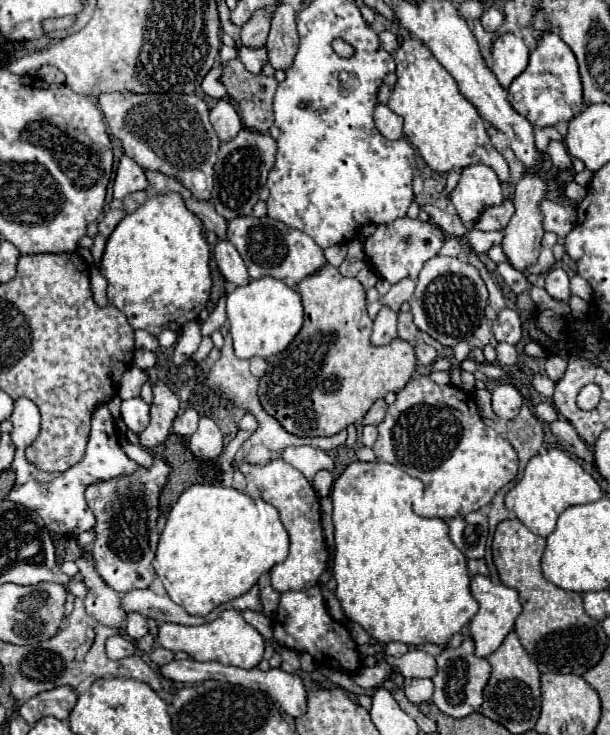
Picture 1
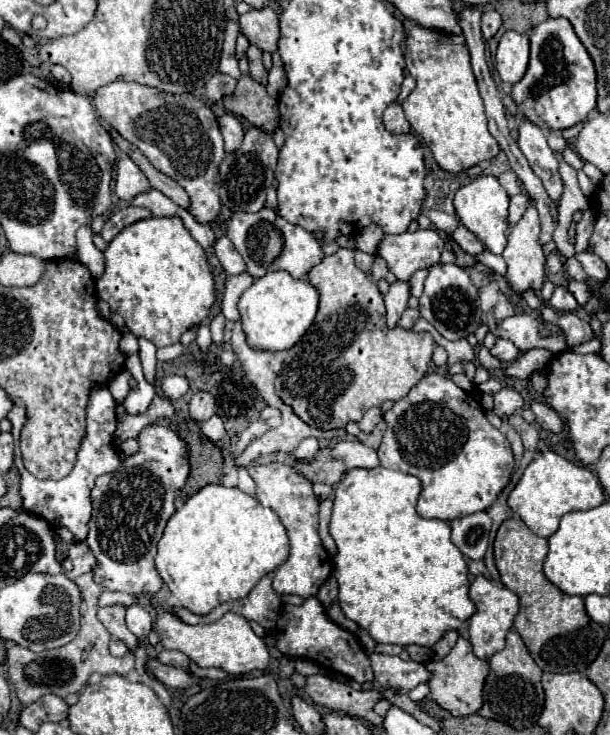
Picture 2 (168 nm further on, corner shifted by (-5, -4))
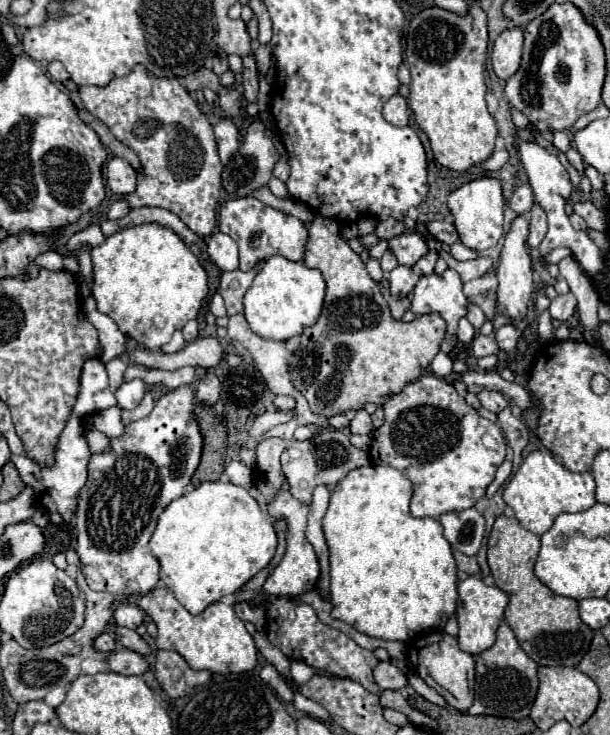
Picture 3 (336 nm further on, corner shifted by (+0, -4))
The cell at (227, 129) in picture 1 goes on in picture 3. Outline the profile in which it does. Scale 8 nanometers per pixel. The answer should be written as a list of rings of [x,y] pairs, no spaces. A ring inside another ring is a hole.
[[[221,119],[215,125],[215,139],[217,139],[219,157],[223,163],[227,163],[231,155],[239,149],[239,131],[231,119]]]

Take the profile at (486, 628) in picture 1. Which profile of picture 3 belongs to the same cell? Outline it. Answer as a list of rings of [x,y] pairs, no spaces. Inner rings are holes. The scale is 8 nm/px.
[[[467,577],[459,583],[459,603],[457,603],[457,621],[459,621],[459,647],[471,655],[487,651],[495,643],[497,627],[503,619],[509,595],[499,587],[487,587],[479,577]]]

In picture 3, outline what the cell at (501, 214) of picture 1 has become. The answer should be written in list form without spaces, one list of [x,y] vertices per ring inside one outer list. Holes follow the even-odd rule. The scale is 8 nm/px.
[[[523,183],[513,191],[513,197],[509,199],[509,209],[515,211],[517,215],[521,215],[521,213],[527,213],[533,207],[533,203],[535,203],[535,199],[533,199],[531,185]]]

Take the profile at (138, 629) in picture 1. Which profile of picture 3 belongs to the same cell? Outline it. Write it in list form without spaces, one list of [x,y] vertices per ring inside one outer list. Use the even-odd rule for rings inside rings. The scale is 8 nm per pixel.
[[[135,603],[121,605],[121,607],[115,611],[113,617],[115,617],[115,623],[117,623],[117,625],[127,627],[127,629],[137,629],[137,627],[143,623],[143,619],[145,619],[143,611],[141,611],[139,605],[135,605]]]

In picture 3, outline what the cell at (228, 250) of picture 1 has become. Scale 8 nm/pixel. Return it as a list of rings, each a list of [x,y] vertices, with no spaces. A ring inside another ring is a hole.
[[[221,231],[211,233],[211,237],[207,239],[207,253],[221,271],[235,271],[239,267],[237,243]]]

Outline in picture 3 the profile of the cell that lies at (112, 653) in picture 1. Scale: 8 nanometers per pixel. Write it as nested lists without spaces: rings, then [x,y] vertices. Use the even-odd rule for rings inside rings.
[[[101,633],[97,639],[95,639],[95,649],[97,651],[115,651],[115,647],[117,647],[117,641],[115,641],[115,637],[113,635],[109,635],[109,633]]]

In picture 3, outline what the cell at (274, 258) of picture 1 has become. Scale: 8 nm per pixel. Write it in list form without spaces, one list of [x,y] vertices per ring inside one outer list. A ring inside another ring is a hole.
[[[255,197],[223,201],[219,209],[219,231],[237,241],[241,271],[249,271],[259,261],[267,261],[273,255],[283,255],[289,261],[303,261],[309,239],[307,227],[299,219],[291,215],[283,215],[281,211],[261,203]]]

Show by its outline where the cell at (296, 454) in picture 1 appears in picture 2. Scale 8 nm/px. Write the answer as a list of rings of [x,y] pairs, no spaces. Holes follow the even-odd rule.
[[[308,437],[308,439],[304,439],[304,441],[300,443],[300,447],[292,453],[292,457],[294,457],[294,459],[312,459],[318,449],[320,449],[320,447],[318,447],[316,437]]]

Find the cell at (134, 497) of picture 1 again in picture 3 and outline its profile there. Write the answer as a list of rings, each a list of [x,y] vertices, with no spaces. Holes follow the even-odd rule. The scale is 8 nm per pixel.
[[[183,385],[163,395],[159,401],[155,401],[153,411],[145,419],[125,425],[125,435],[111,439],[111,447],[111,453],[99,453],[91,457],[89,479],[79,491],[75,511],[77,555],[83,563],[81,571],[87,579],[87,585],[93,591],[141,597],[149,593],[159,581],[159,561],[149,551],[149,539],[157,527],[157,519],[173,499],[187,491],[191,475],[199,465],[203,439],[199,439],[199,427],[193,417],[193,389]]]

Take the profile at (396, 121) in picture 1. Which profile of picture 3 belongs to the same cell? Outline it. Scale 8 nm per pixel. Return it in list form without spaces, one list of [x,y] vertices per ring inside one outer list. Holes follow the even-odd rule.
[[[393,95],[385,107],[383,107],[383,117],[387,123],[395,125],[395,127],[403,127],[409,121],[409,109],[407,109],[407,101],[399,95]]]

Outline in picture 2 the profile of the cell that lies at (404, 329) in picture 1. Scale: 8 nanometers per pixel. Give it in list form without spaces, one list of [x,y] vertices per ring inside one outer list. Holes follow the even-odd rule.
[[[406,307],[406,311],[402,313],[402,317],[400,317],[398,325],[400,325],[400,327],[404,327],[404,329],[412,329],[412,325],[414,325],[414,321],[416,321],[418,317],[420,317],[418,309],[412,309],[412,307]]]

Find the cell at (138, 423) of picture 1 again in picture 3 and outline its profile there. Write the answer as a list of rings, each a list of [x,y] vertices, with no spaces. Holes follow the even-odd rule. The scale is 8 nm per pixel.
[[[133,379],[133,381],[123,383],[117,389],[115,397],[117,397],[117,403],[121,409],[135,409],[141,403],[145,391],[147,391],[147,385],[143,383],[143,379]]]

